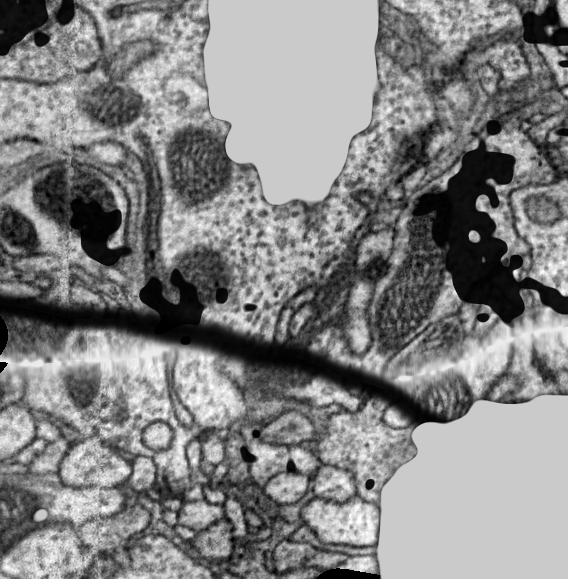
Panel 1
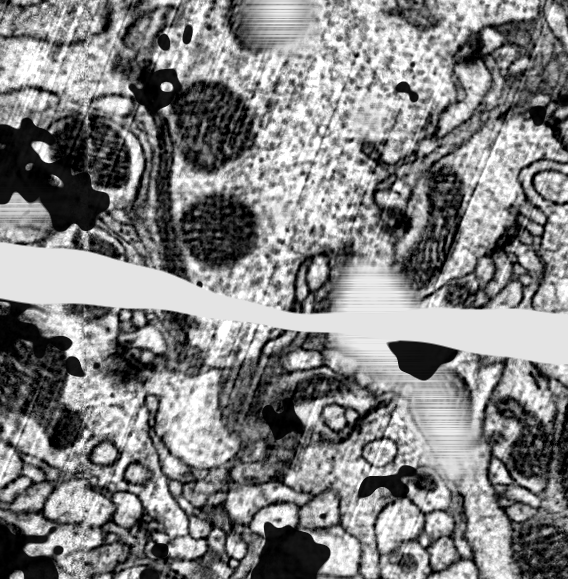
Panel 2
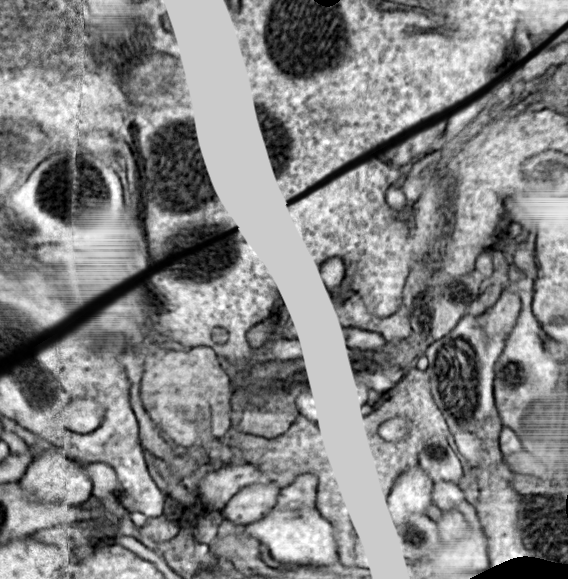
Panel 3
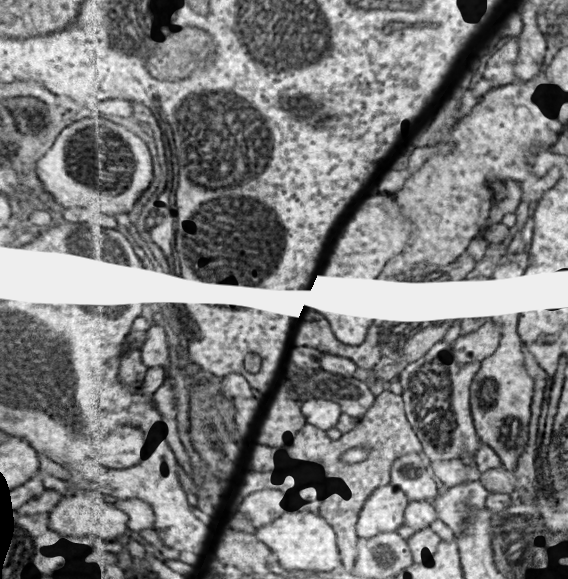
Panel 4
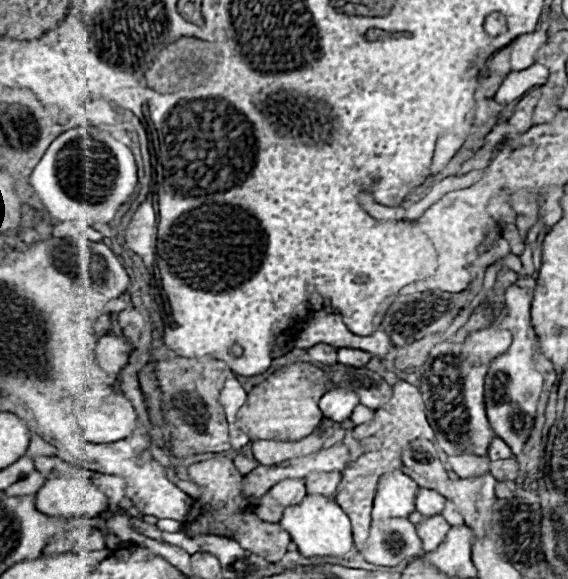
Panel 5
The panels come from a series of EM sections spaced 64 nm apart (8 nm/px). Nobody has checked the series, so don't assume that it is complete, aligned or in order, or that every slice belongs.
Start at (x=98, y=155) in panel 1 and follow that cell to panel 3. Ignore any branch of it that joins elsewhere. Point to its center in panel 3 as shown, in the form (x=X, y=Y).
(x=104, y=142)

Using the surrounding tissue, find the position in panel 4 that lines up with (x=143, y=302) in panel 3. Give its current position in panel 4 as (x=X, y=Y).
(x=184, y=330)

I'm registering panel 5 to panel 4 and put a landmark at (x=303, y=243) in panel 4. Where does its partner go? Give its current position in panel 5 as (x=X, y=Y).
(x=283, y=249)

